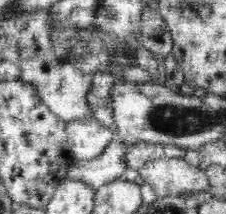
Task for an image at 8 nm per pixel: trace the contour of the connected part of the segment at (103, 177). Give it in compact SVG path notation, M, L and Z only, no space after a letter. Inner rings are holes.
M110 140L100 156L90 160L72 159L67 170L67 178L80 178L92 188L99 189L124 176L128 169L125 161L128 144Z

